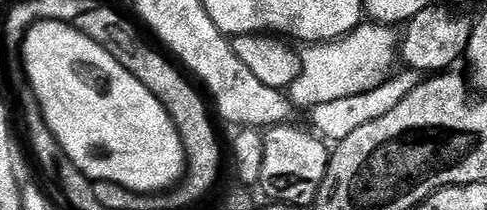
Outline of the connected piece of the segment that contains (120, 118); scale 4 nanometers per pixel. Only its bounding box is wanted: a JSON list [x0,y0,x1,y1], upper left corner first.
[20,21,186,194]

